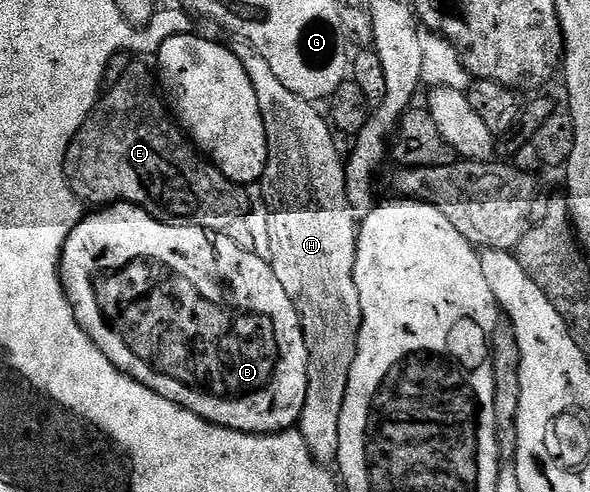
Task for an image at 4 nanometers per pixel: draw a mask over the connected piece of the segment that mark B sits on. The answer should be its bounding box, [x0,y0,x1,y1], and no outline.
[60,204,310,434]

